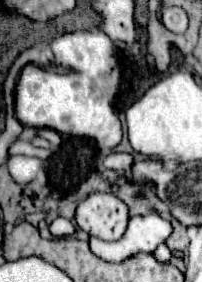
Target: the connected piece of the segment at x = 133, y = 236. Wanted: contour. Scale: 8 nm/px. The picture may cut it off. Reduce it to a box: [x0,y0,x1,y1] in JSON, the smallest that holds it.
[90,213,172,263]

